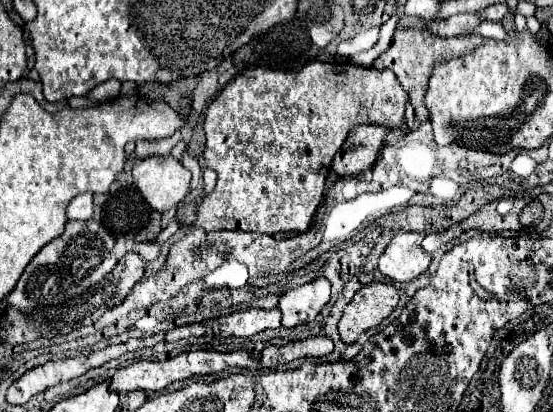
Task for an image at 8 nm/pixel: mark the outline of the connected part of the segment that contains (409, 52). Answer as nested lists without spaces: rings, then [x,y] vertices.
[[[398,27],[394,37],[392,37],[392,45],[386,53],[382,53],[376,61],[374,61],[374,69],[382,71],[382,69],[392,69],[398,77],[398,81],[402,83],[402,87],[410,93],[412,101],[414,101],[414,115],[420,123],[430,119],[430,113],[426,109],[424,97],[426,97],[426,87],[428,81],[432,77],[432,69],[436,67],[436,63],[444,63],[444,61],[452,61],[458,57],[464,57],[468,53],[472,53],[474,49],[484,45],[484,37],[478,35],[458,35],[458,37],[440,37],[430,33],[424,27]]]

